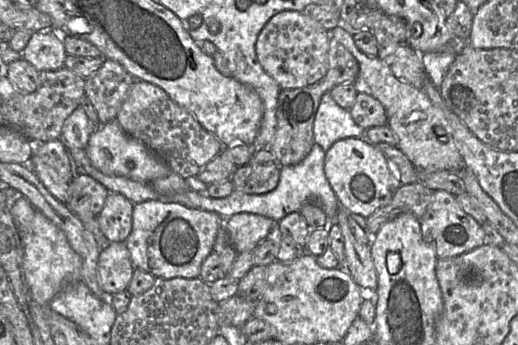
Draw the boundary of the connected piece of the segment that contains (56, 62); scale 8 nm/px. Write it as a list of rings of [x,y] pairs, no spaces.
[[[55,30],[33,32],[28,44],[20,53],[21,58],[39,72],[61,69],[67,56],[63,38]]]

